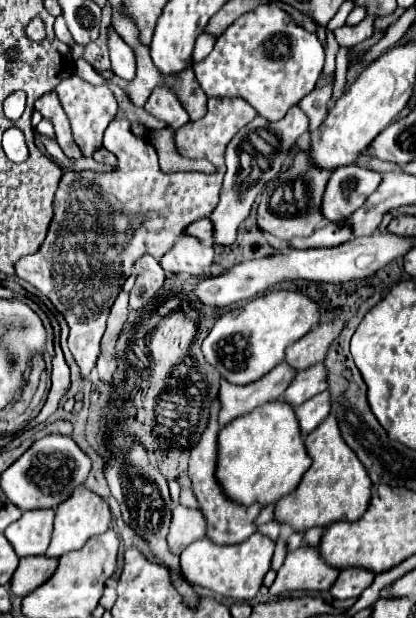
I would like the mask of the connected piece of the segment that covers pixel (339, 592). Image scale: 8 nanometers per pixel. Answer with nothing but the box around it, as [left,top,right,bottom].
[331,569,373,599]

